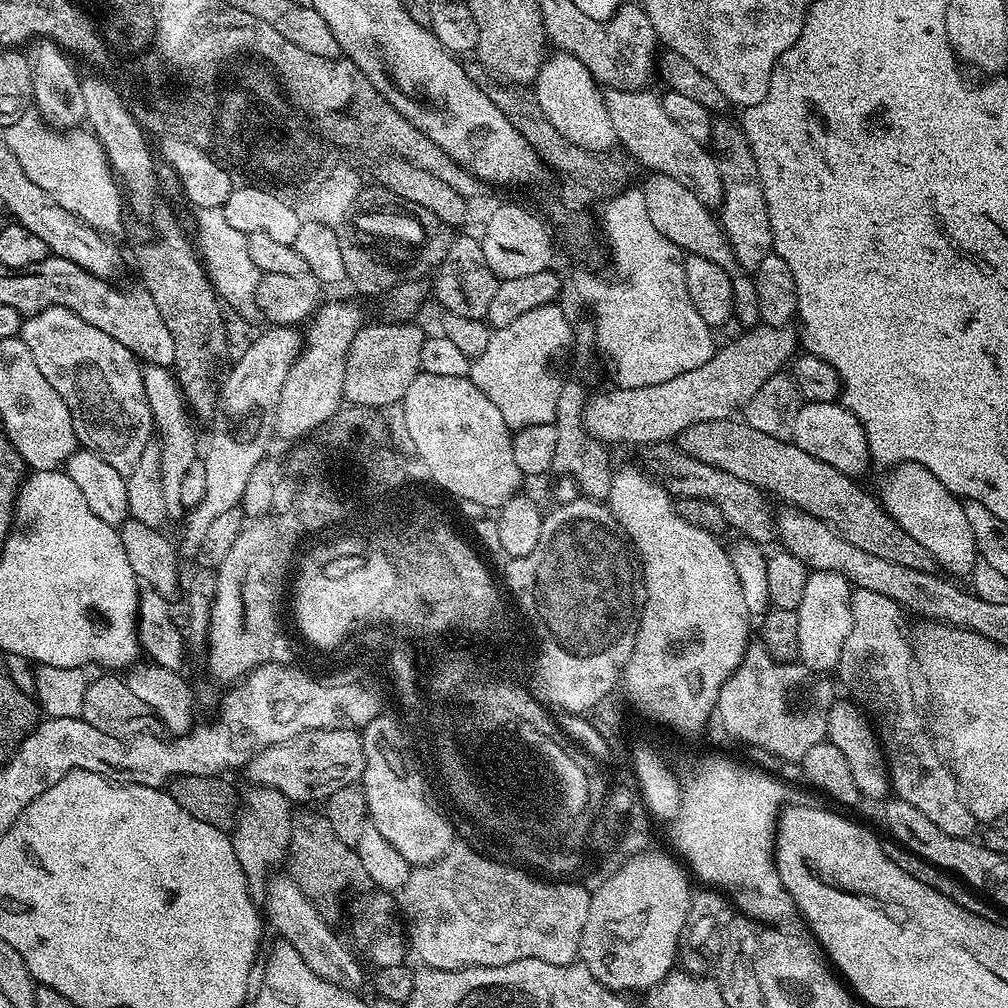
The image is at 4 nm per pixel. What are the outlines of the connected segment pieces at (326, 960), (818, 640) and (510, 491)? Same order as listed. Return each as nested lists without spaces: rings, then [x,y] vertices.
[[[288,874],[273,875],[267,884],[267,893],[263,897],[266,920],[269,925],[276,927],[276,932],[285,943],[294,946],[302,960],[314,974],[326,978],[339,988],[349,990],[359,989],[364,980],[364,972],[358,961],[352,957],[352,952],[336,937],[336,932],[329,921],[324,920],[319,910],[312,904],[310,898],[299,889]]]
[[[824,570],[809,573],[795,614],[798,618],[797,657],[812,671],[822,674],[830,672],[830,669],[833,671],[839,665],[842,646],[853,625],[851,593],[850,580],[840,573]]]
[[[421,371],[414,382],[410,382],[410,390],[406,390],[403,408],[407,439],[415,448],[417,457],[429,464],[434,482],[445,489],[450,497],[461,496],[472,504],[481,504],[486,510],[496,510],[496,500],[505,503],[521,491],[522,473],[518,470],[518,462],[514,462],[513,433],[506,426],[498,406],[494,406],[494,402],[490,402],[490,398],[486,398],[478,386],[474,386],[471,378],[447,377]]]

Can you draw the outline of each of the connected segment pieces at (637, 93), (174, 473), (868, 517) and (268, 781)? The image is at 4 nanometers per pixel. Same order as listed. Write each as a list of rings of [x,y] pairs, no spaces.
[[[611,88],[604,92],[605,104],[609,108],[610,120],[614,126],[619,145],[628,150],[629,154],[644,168],[649,168],[652,174],[660,173],[674,178],[682,186],[686,186],[704,203],[709,210],[715,209],[724,199],[724,183],[716,165],[716,157],[705,145],[694,142],[666,115],[663,99],[655,96],[652,90],[625,90]]]
[[[145,363],[140,373],[142,386],[146,386],[146,400],[150,402],[152,422],[159,440],[161,436],[161,440],[158,440],[158,447],[162,466],[162,494],[166,498],[169,517],[175,518],[176,515],[179,517],[182,512],[182,478],[186,478],[186,470],[190,470],[190,466],[198,460],[196,428],[192,425],[194,416],[172,368]]]
[[[733,418],[695,423],[680,433],[678,447],[699,461],[718,466],[774,498],[784,500],[783,503],[818,517],[861,550],[913,570],[937,571],[936,556],[930,554],[930,550],[926,550],[926,546],[917,539],[910,538],[910,534],[898,526],[875,495],[873,497],[858,486],[851,475],[818,460],[792,440],[773,438],[743,420]]]
[[[355,727],[315,728],[298,734],[281,744],[261,748],[246,765],[253,785],[277,788],[291,802],[308,804],[311,800],[327,801],[334,790],[355,784],[363,777],[366,765],[366,740]]]

